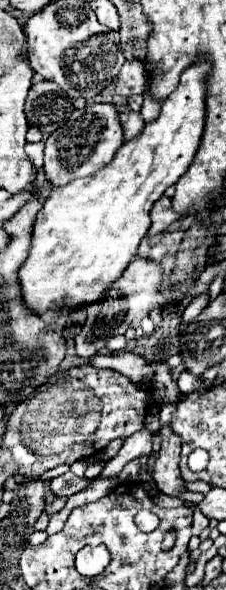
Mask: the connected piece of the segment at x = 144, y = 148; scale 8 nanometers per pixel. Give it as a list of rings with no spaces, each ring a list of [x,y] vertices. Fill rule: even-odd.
[[[197,60],[181,74],[175,92],[161,106],[155,122],[143,134],[117,150],[113,162],[89,178],[73,180],[53,188],[37,212],[31,250],[19,268],[23,304],[45,322],[53,324],[63,310],[69,314],[85,310],[125,272],[137,254],[141,238],[151,226],[149,210],[163,192],[189,168],[205,126],[205,76],[209,60]]]

